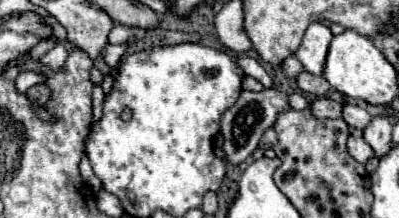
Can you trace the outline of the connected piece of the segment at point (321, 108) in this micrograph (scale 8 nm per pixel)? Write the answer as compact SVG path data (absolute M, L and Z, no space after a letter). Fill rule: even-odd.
M316 98L316 118L338 118L340 116L340 104L328 98Z

